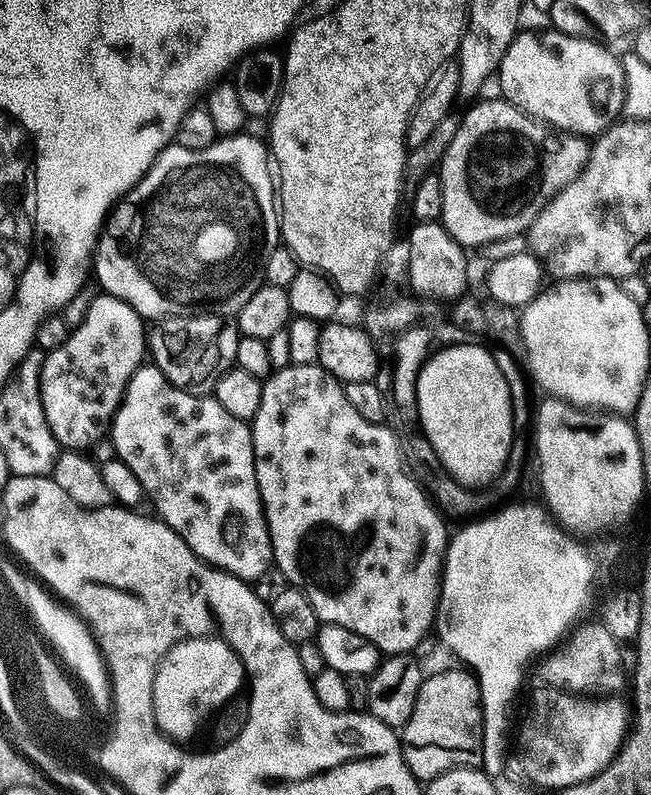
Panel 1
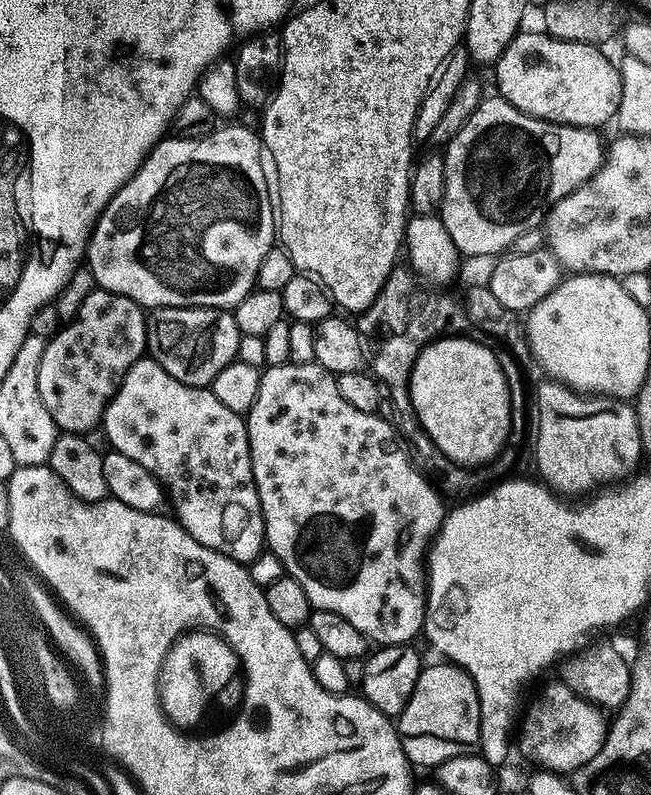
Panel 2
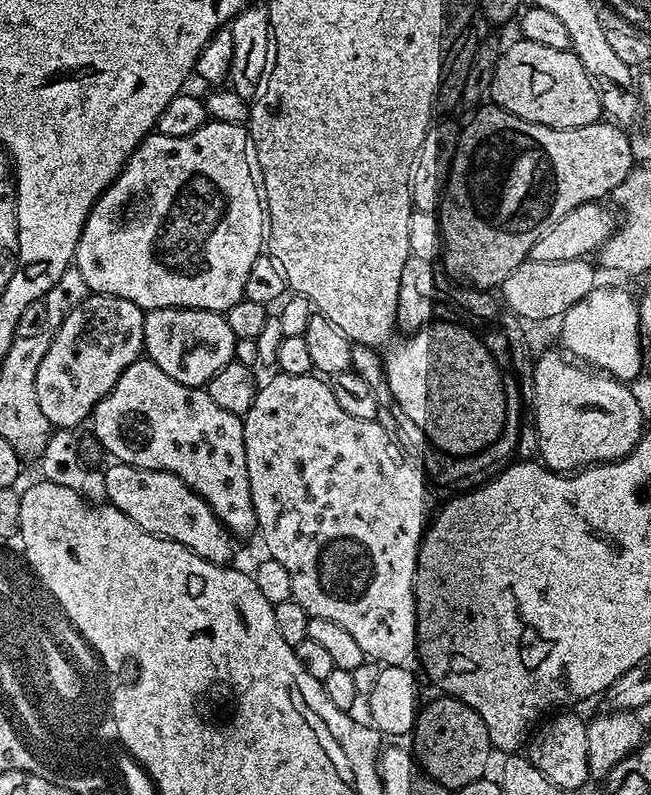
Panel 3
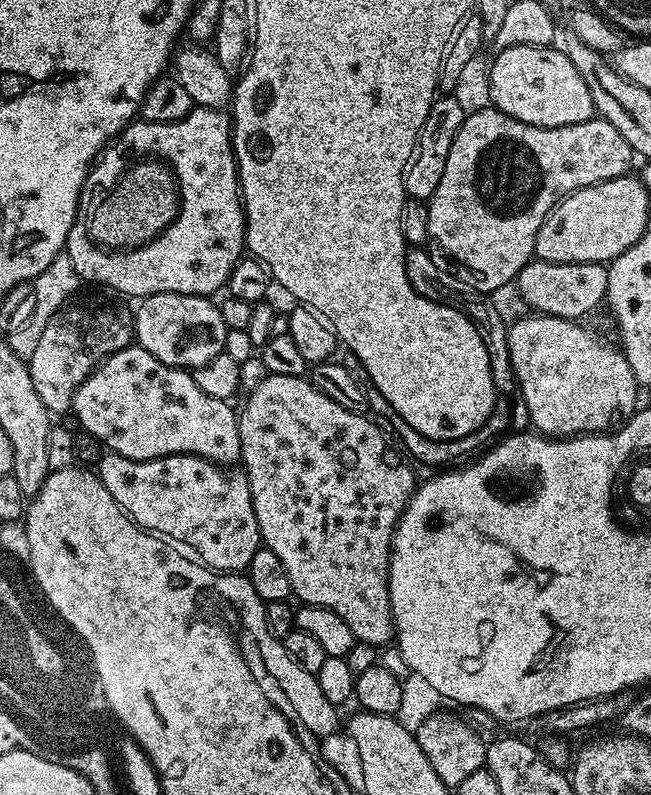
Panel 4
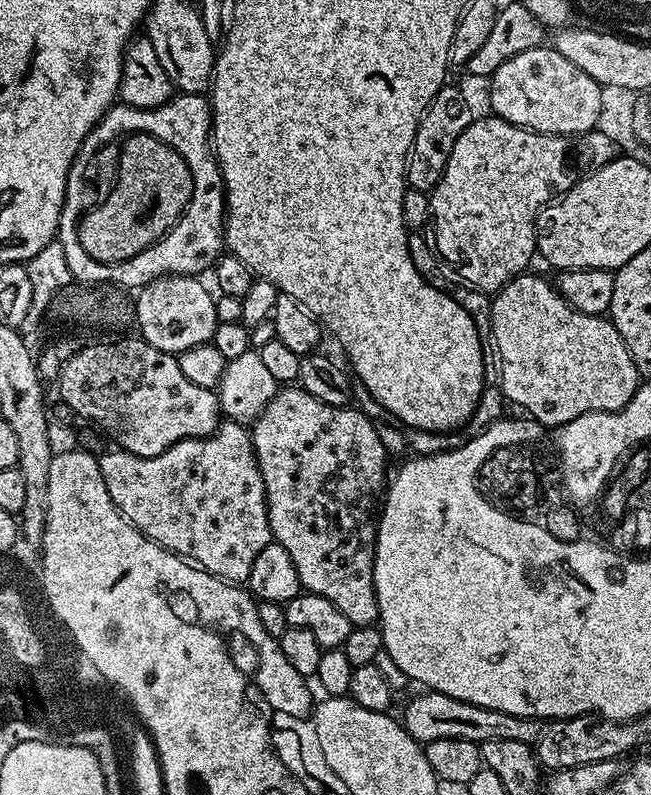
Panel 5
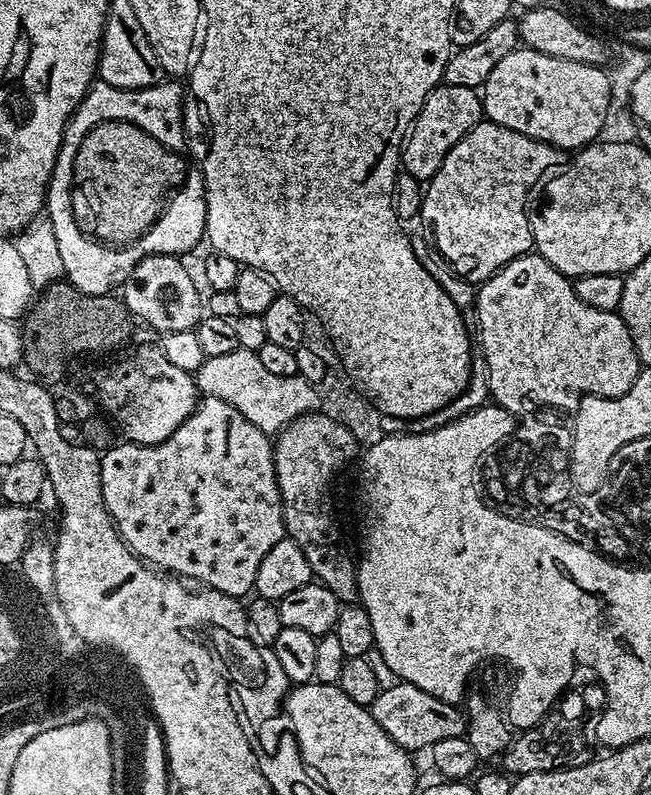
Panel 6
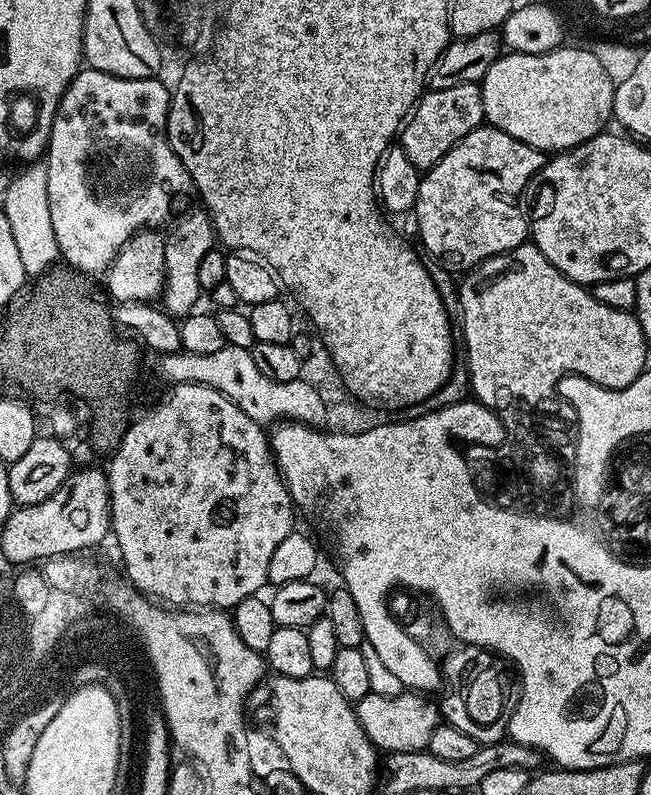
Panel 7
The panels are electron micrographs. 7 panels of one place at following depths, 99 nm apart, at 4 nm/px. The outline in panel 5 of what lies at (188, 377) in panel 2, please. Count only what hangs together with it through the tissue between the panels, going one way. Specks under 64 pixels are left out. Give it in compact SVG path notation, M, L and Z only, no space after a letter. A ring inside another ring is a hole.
M159 276L149 284L139 289L136 301L136 323L140 328L139 335L150 346L154 346L163 352L179 354L190 350L194 346L202 346L209 343L216 329L215 304L213 294L208 293L206 285L196 276Z

